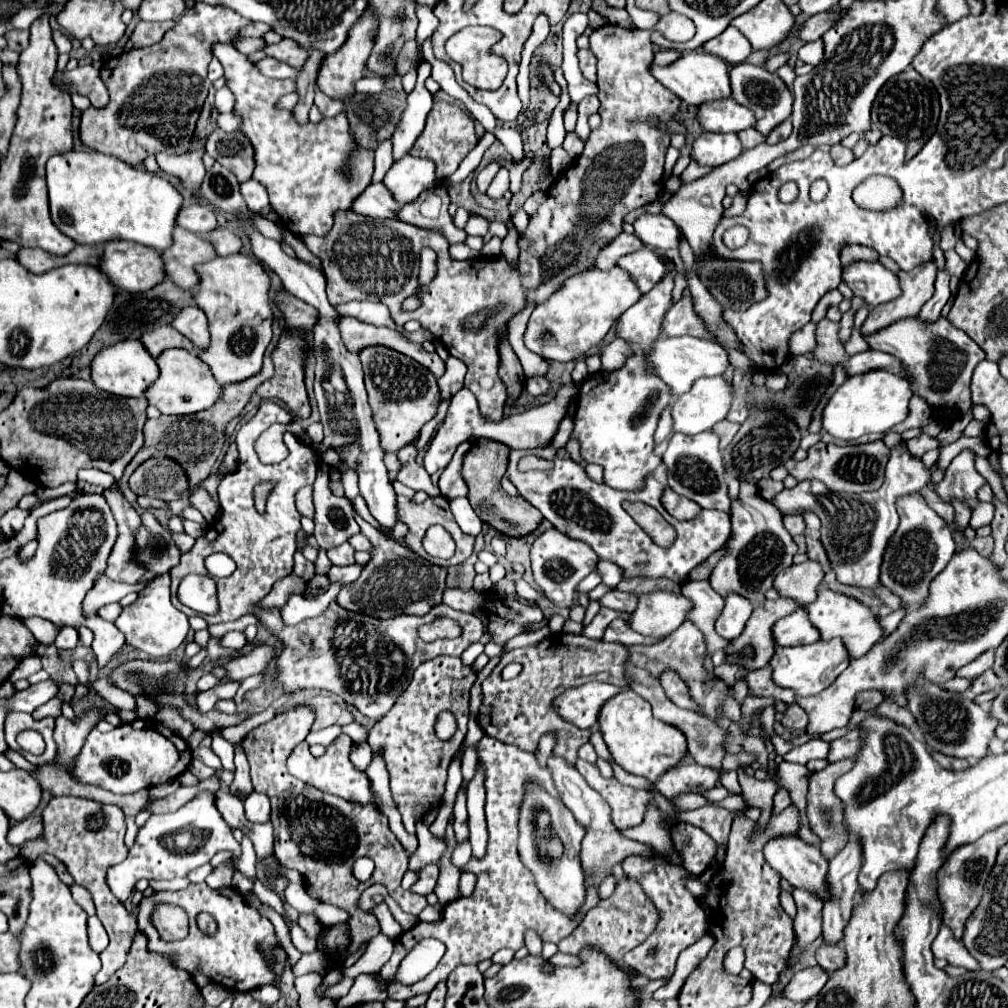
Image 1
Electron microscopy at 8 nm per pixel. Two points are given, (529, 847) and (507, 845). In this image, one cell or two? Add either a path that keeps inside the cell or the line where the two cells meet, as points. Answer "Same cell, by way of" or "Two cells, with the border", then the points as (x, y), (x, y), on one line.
Two cells, with the border (526, 792), (518, 823), (518, 851), (523, 864), (535, 876), (535, 882), (541, 894), (547, 899)

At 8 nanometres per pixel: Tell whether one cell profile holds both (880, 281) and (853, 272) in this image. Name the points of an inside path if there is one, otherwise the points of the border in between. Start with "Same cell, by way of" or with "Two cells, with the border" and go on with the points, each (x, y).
Same cell, by way of (868, 273)

